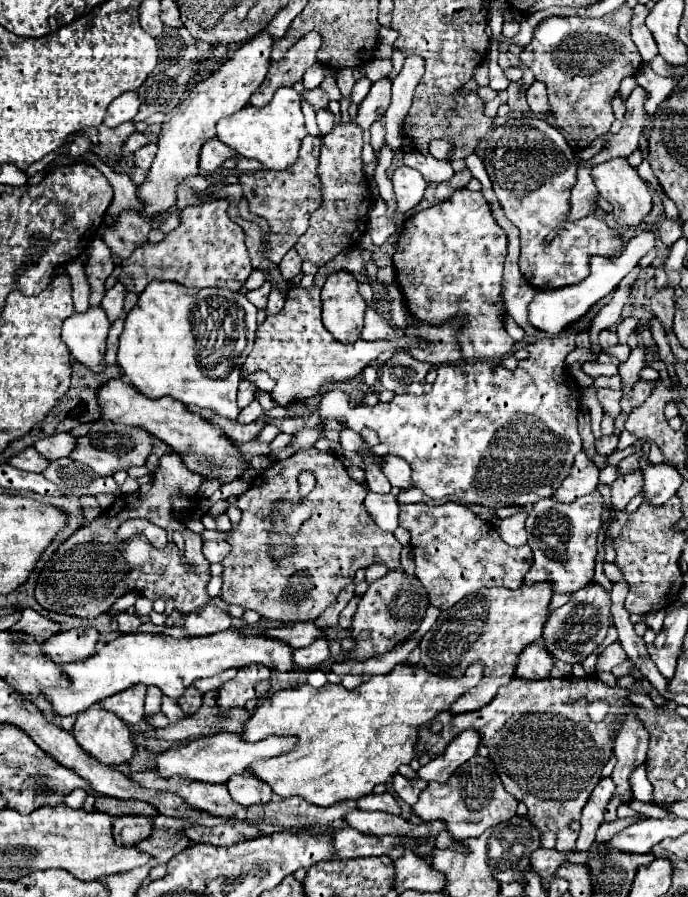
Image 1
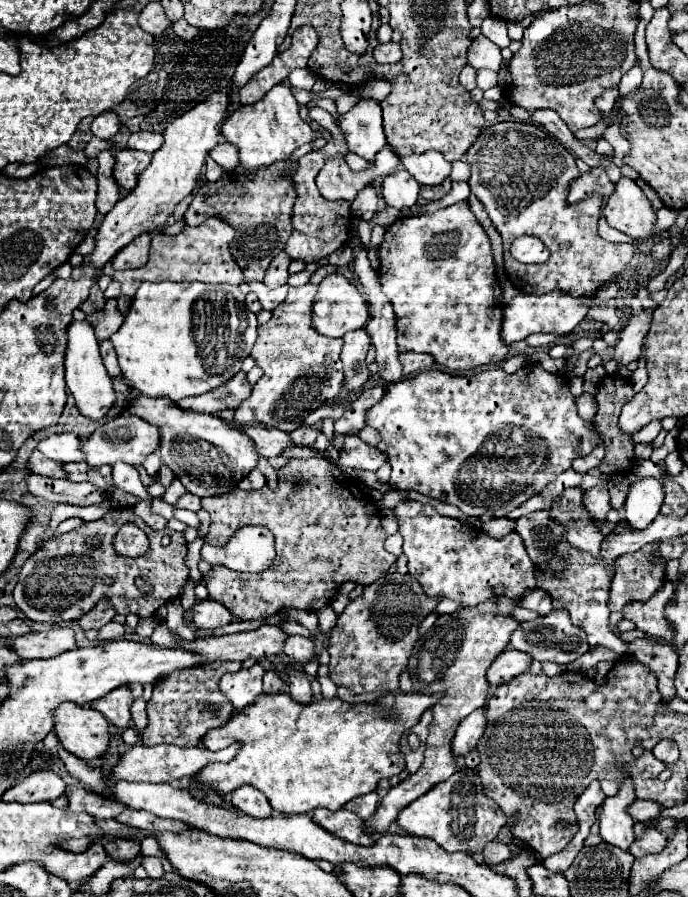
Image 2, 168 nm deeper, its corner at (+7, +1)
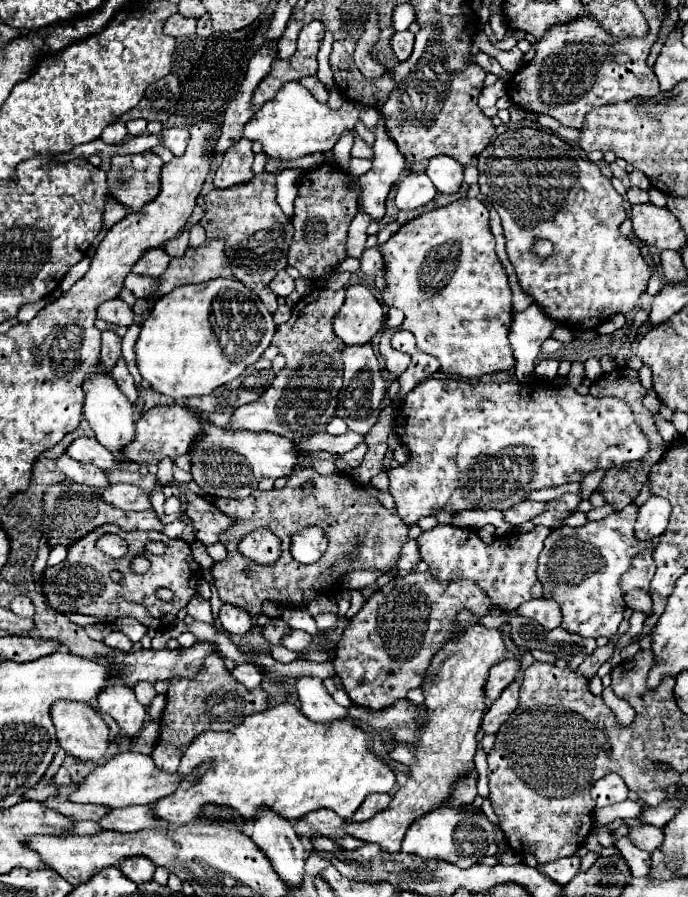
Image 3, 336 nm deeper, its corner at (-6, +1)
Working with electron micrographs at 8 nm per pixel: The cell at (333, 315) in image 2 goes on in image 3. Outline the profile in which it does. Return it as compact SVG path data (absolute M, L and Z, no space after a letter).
M350 285L346 289L346 301L334 317L334 333L344 345L364 345L370 343L382 327L384 307L376 295L362 285Z

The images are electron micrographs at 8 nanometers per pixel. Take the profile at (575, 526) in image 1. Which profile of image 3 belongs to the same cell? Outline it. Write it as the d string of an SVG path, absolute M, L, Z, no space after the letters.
M538 601L538 603L524 603L514 613L520 613L524 617L532 617L536 623L540 623L544 629L556 629L562 623L560 607L556 601Z

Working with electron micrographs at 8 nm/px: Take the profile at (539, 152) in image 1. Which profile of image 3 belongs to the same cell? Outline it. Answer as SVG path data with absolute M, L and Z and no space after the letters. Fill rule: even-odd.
M522 127L510 129L498 135L480 155L480 193L488 195L502 219L506 253L516 269L520 287L534 299L542 311L568 325L572 331L592 331L602 321L616 313L628 313L636 307L642 293L646 293L650 269L640 255L640 249L632 245L620 233L620 223L626 219L624 199L614 191L610 179L600 173L600 167L588 159L568 159L570 147L554 133ZM534 239L548 239L554 245L552 255L538 257L532 253Z

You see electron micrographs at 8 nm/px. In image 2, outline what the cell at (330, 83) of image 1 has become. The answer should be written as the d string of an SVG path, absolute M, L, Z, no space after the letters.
M349 93L343 95L336 101L337 111L339 111L339 115L343 115L343 113L347 113L357 101L359 101L360 97L351 95Z

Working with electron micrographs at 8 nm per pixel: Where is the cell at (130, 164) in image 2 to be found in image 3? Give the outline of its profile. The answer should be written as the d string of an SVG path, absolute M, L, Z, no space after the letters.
M156 153L116 155L106 173L108 195L130 211L140 211L160 193L162 159Z

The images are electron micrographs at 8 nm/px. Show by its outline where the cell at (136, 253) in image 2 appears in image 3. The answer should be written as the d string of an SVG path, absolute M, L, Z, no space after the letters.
M150 249L134 267L132 267L132 273L138 273L138 275L146 275L146 277L162 277L164 269L168 267L170 263L170 257L164 249Z

